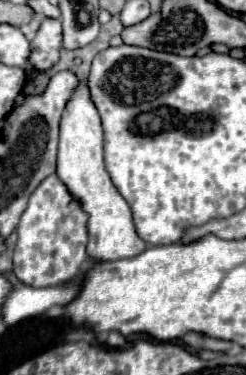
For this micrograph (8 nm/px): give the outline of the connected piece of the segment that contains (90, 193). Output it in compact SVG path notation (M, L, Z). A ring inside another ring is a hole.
M85 82L73 90L71 100L67 102L61 128L59 128L59 156L57 156L57 176L71 190L71 194L81 202L83 210L89 214L89 244L87 254L99 260L121 260L141 254L147 244L137 236L131 208L123 196L113 186L105 166L103 166L103 128L99 112L91 100L89 88Z

